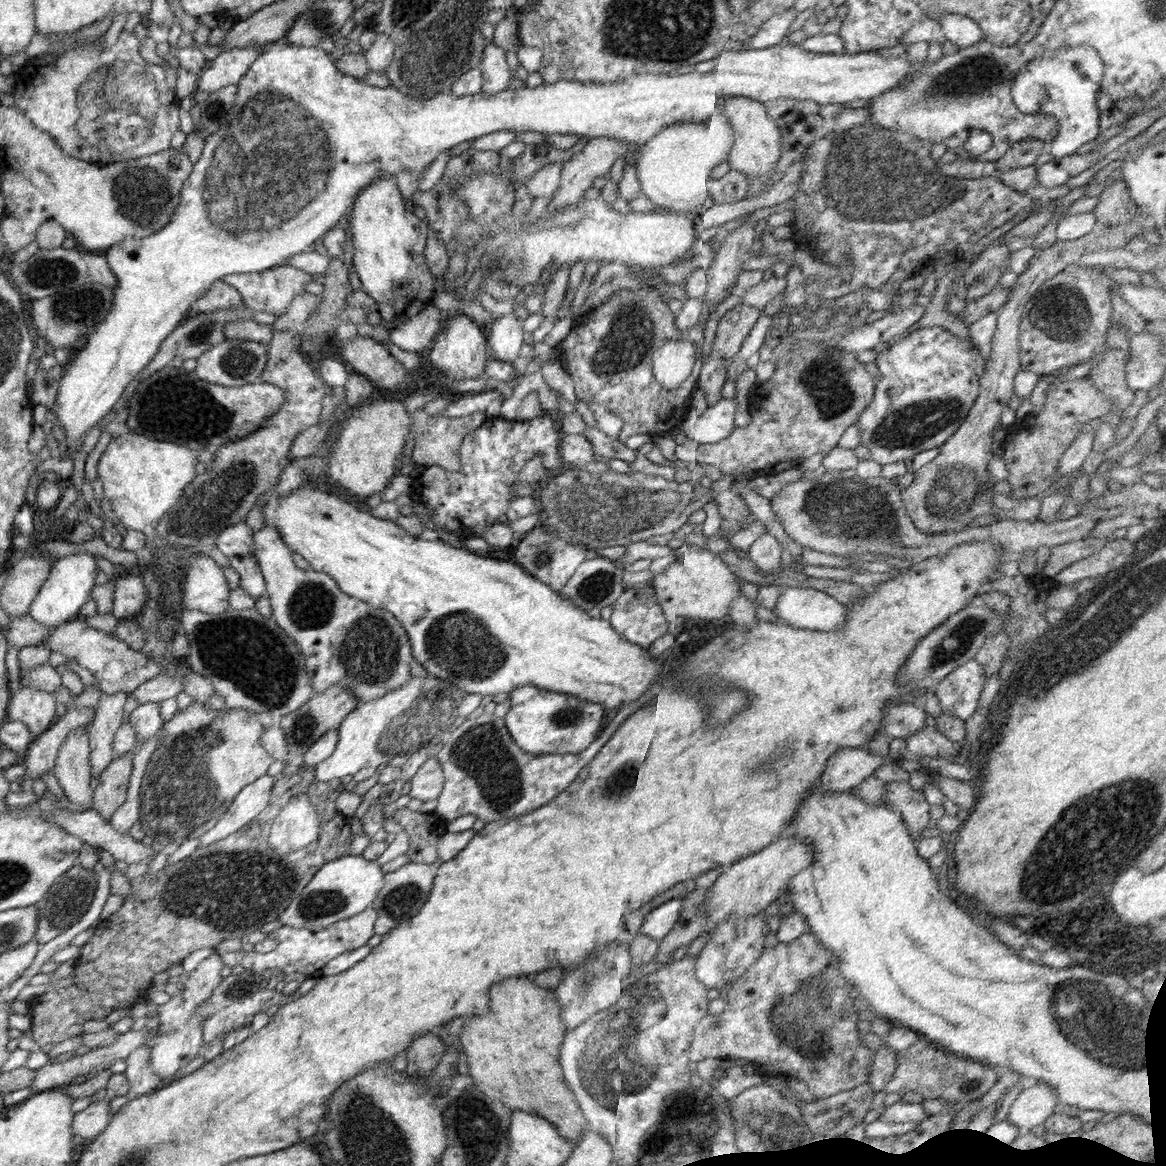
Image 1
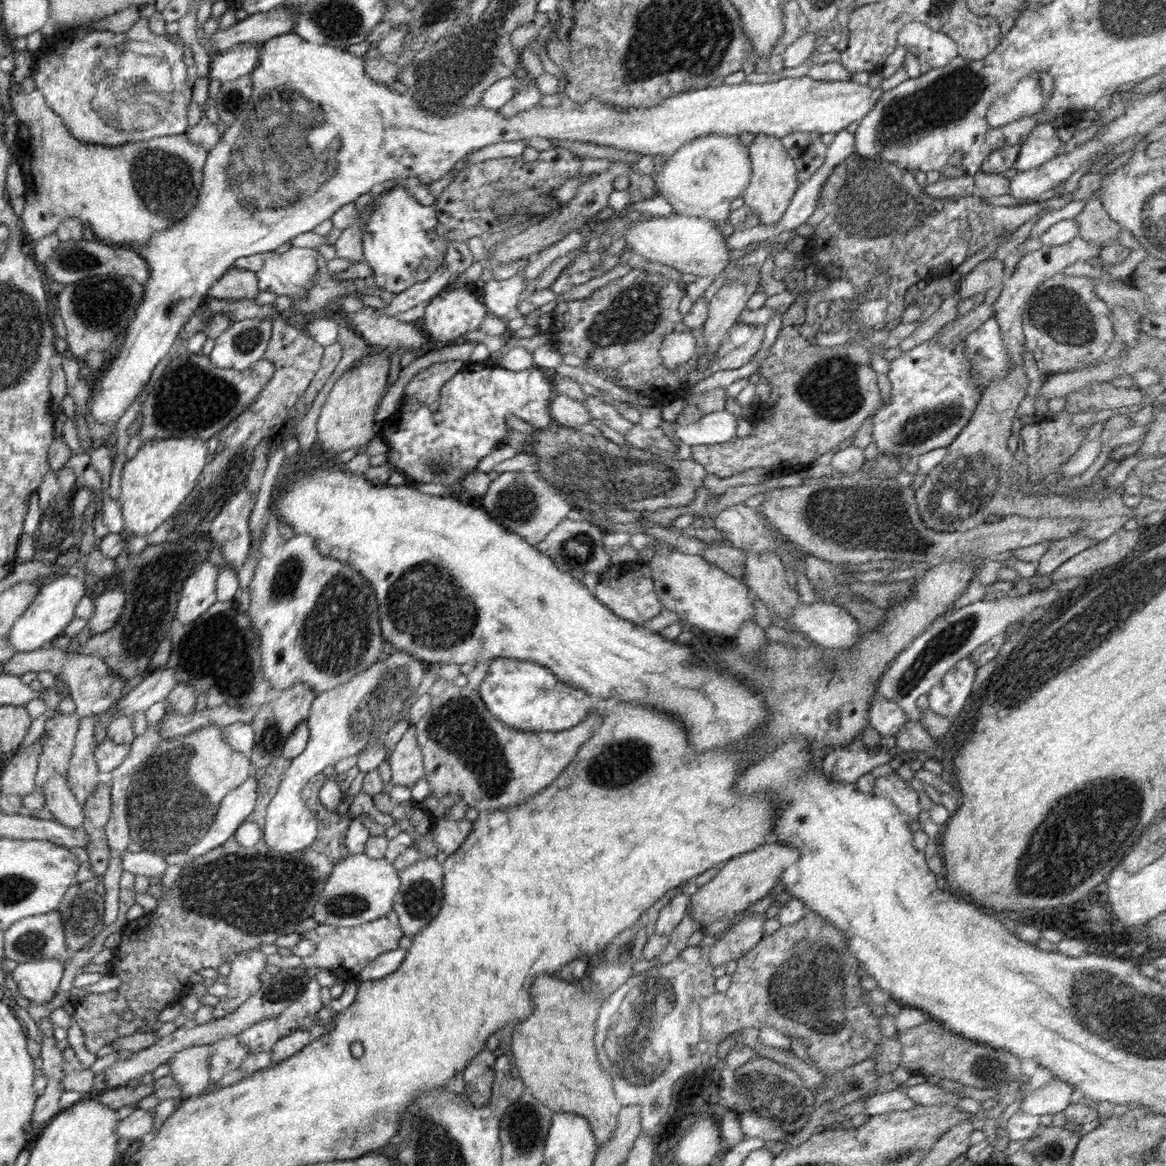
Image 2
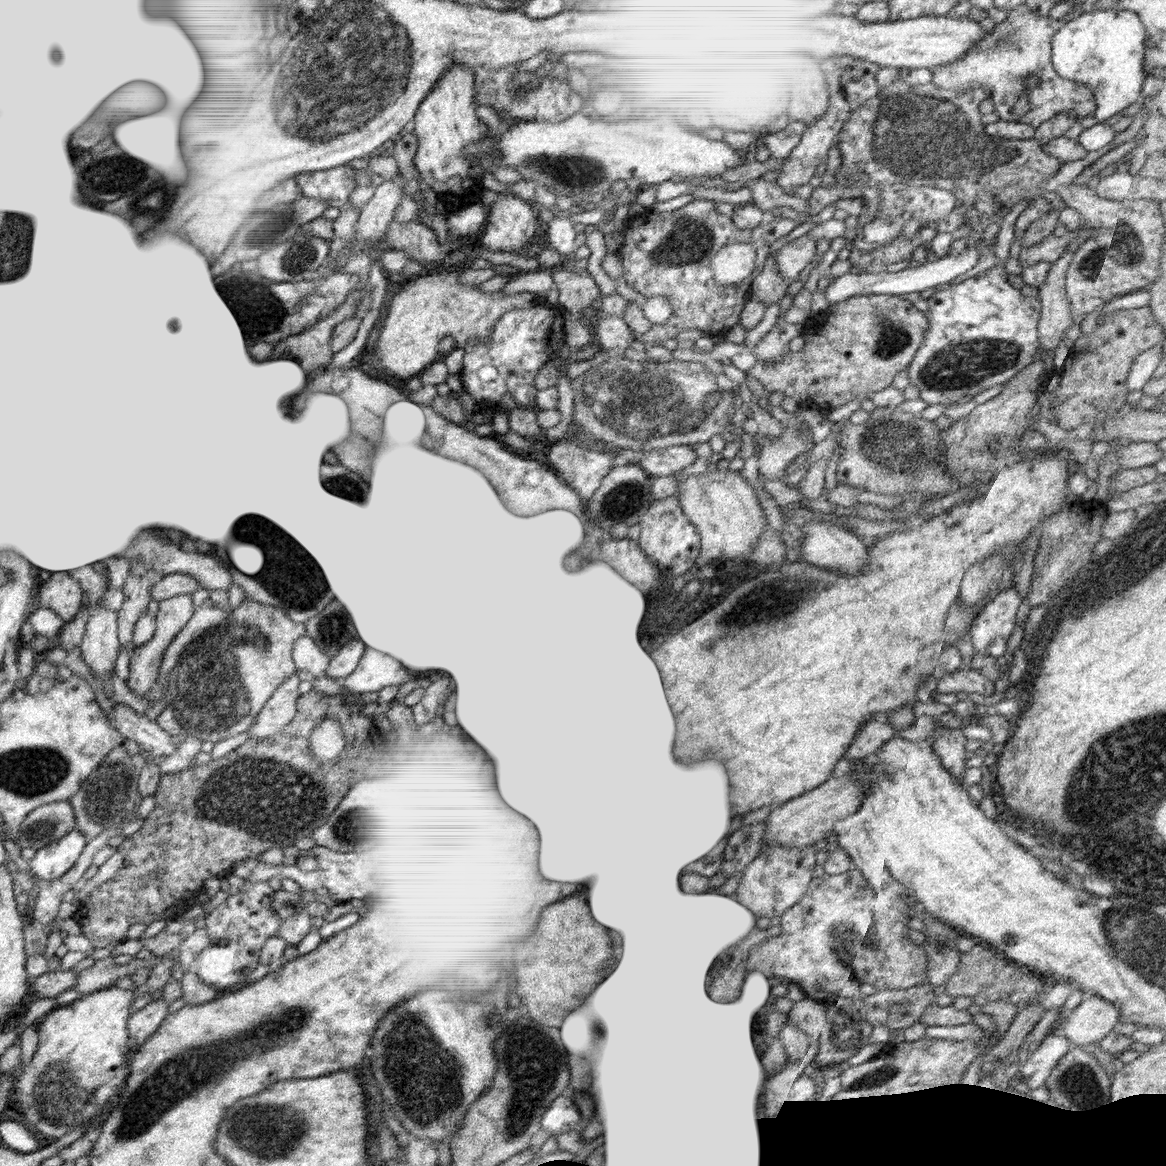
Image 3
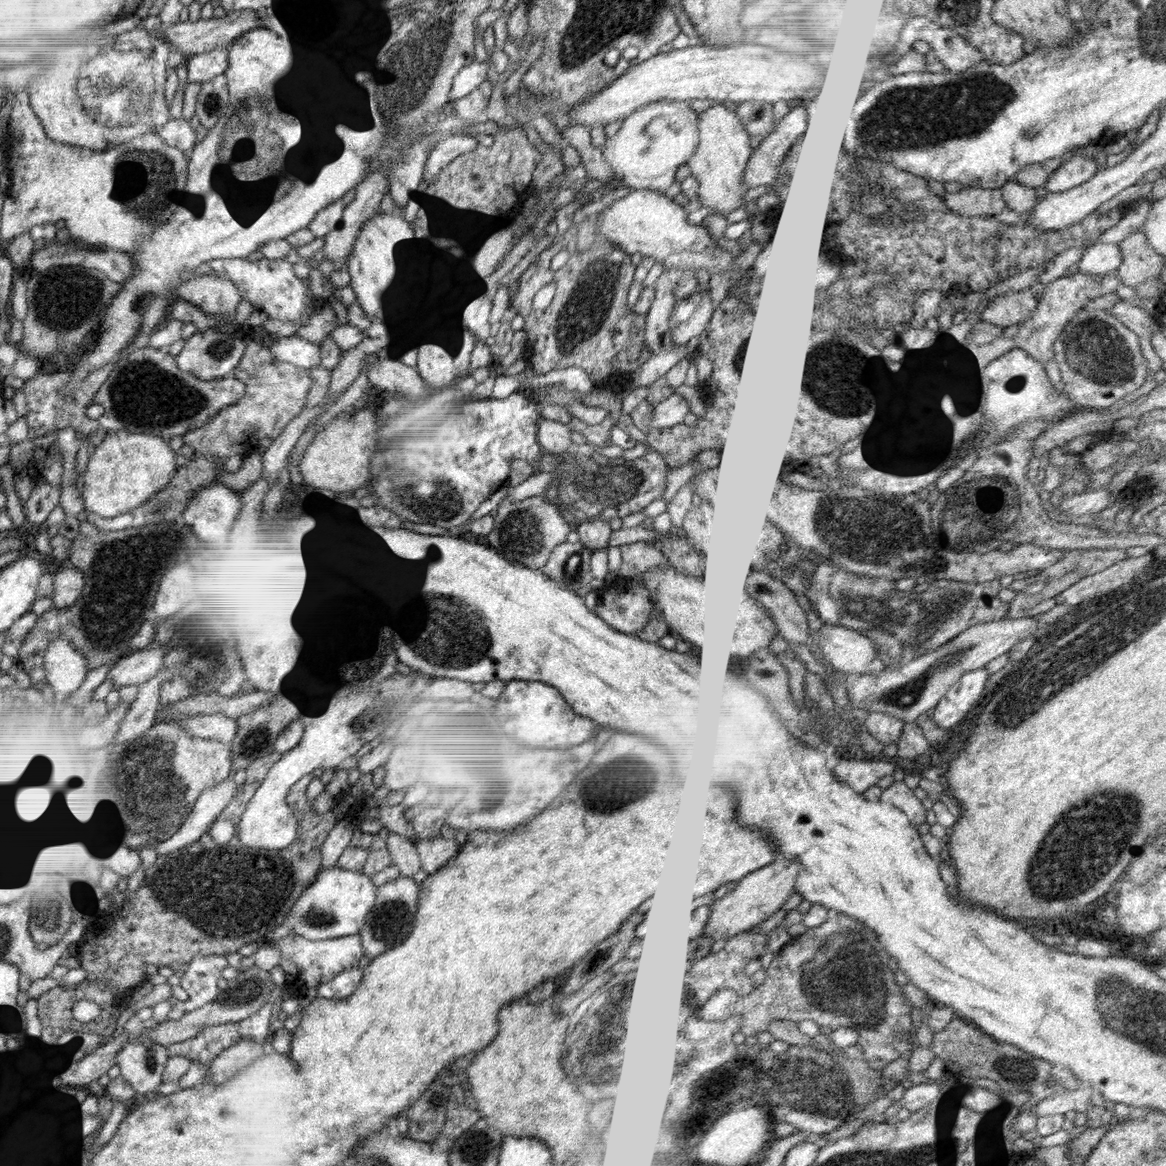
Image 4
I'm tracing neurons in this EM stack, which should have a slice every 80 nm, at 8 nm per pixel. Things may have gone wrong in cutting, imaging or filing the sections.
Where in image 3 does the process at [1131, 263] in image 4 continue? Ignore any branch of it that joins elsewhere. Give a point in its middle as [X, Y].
[1157, 135]

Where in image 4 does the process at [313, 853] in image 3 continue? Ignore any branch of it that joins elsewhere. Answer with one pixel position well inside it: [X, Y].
[308, 964]

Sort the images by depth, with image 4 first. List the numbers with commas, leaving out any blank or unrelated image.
4, 2, 1, 3

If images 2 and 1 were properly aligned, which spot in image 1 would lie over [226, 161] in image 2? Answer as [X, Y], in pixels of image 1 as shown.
[209, 175]

